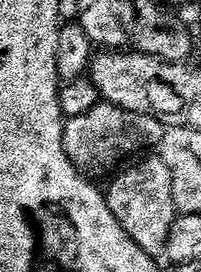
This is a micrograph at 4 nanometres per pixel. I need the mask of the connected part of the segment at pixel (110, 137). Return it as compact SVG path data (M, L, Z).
M101 102L81 116L70 116L64 121L64 149L74 167L85 174L108 168L127 152L139 153L147 144L159 145L165 125L154 116L129 112L115 104Z

